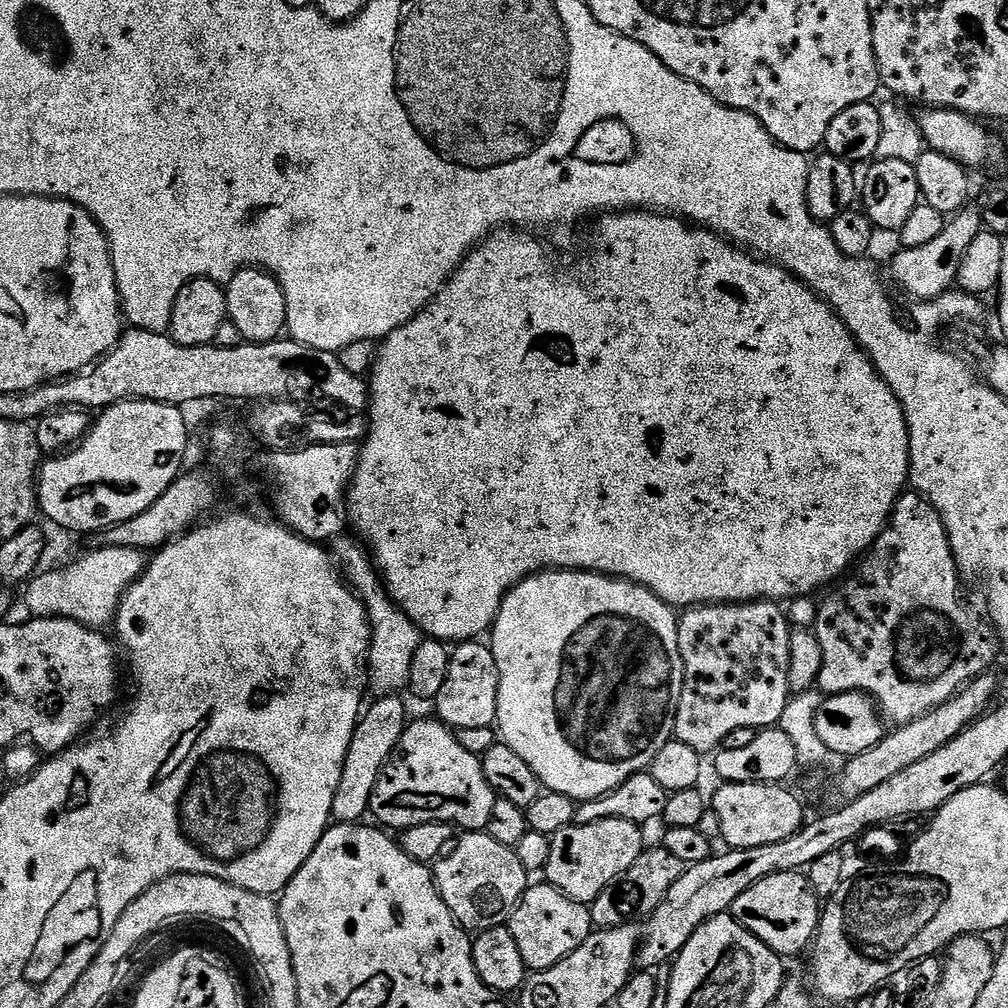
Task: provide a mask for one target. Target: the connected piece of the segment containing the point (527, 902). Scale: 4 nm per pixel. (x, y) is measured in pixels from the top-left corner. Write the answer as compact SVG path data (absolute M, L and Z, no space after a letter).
M533 883L524 891L524 896L506 921L514 946L518 946L518 954L522 954L525 969L532 972L541 972L562 962L562 958L578 950L578 946L582 946L594 931L591 911L585 905L571 900L552 884L539 883Z

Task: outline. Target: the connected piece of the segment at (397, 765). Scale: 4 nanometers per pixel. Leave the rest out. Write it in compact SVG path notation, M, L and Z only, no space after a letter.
M436 718L431 719L413 719L405 727L398 746L392 751L388 764L380 771L380 777L374 786L374 794L370 798L371 815L376 815L381 820L377 821L388 830L403 830L426 822L442 822L464 832L485 831L490 822L490 809L498 797L490 782L486 782L481 757L470 754L470 750L458 742L455 731L447 724Z

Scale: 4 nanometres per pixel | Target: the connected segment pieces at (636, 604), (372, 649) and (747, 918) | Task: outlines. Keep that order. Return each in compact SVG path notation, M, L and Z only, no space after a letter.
M545 570L521 580L505 594L490 629L490 647L498 666L498 710L494 728L502 743L510 746L510 750L514 750L514 754L518 754L518 758L534 770L547 791L566 794L566 798L577 802L596 800L622 786L626 778L645 771L651 765L654 754L658 754L658 750L670 739L670 721L674 716L674 681L682 668L677 619L677 613L669 605L663 604L649 588L632 580L601 576L598 572Z
M351 538L352 540L348 540L344 544L344 568L342 564L342 572L345 577L351 578L351 576L356 576L356 584L354 583L355 591L358 593L360 600L363 602L364 605L366 605L368 609L368 618L370 621L370 629L371 629L371 639L368 646L368 654L366 657L366 680L368 683L368 680L370 683L372 683L372 688L374 691L376 691L376 694L396 694L399 693L401 689L407 685L408 682L408 675L410 674L410 662L414 658L414 650L418 650L418 646L420 645L421 639L422 639L422 633L419 628L416 627L416 624L413 622L411 618L402 611L400 607L396 605L392 600L389 600L386 598L386 589L376 571L376 565L372 563L370 559L370 552L367 547L359 539Z
M779 872L773 876L762 878L750 886L733 902L730 915L754 934L770 950L774 950L782 958L796 956L811 945L816 929L820 926L821 905L818 897L808 882L807 875L795 872Z

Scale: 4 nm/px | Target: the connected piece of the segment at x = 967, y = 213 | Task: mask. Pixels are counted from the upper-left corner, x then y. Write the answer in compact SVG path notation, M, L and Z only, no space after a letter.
M972 206L965 207L955 213L945 223L942 234L926 246L914 246L913 248L901 247L900 253L892 260L891 283L901 288L911 299L916 302L933 300L941 296L943 292L949 291L955 285L958 266L962 260L962 254L966 252L970 242L974 240L982 230L982 216L979 211L975 212Z

